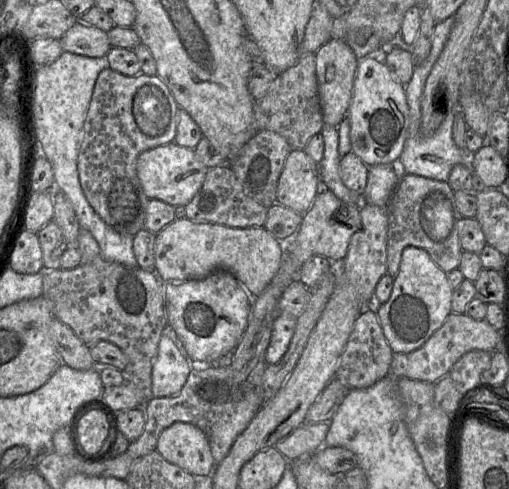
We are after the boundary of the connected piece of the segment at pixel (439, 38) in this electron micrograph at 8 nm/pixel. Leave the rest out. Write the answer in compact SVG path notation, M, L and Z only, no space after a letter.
M453 17L448 18L435 25L432 36L430 54L423 63L415 66L412 78L410 82L405 86L406 98L409 108L409 128L403 151L398 158L400 169L404 174L423 176L442 182L448 182L450 172L455 165L470 165L470 155L473 155L469 154L466 148L459 148L453 140L452 128L455 112L448 113L439 128L432 136L424 136L420 132L421 97L424 85L433 65L435 64L436 60L438 59L444 48L444 45L452 29L452 25Z

